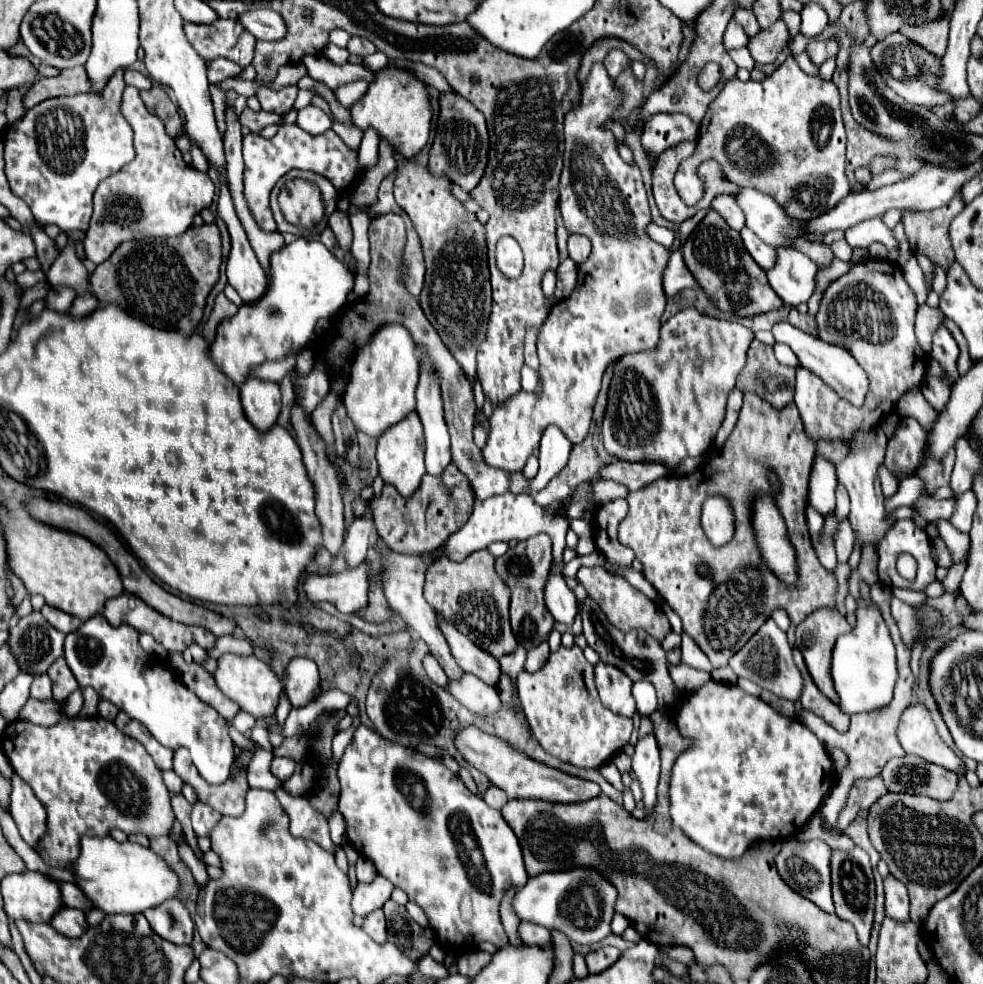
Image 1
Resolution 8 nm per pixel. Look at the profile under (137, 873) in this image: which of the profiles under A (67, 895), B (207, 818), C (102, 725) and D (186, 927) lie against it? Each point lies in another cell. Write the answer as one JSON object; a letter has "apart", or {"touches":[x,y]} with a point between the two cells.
{"A":{"touches":[82,892]},"B":"apart","C":{"touches":[79,845]},"D":{"touches":[159,904]}}

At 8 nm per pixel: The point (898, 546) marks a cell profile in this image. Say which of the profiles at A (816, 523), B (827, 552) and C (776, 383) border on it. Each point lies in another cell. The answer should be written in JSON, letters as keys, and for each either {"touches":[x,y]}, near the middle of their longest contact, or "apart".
{"A":"apart","B":"apart","C":"apart"}

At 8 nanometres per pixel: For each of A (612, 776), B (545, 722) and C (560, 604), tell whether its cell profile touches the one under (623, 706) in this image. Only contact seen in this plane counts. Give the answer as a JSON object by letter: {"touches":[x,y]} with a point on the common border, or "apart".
{"A":"apart","B":{"touches":[602,702]},"C":"apart"}

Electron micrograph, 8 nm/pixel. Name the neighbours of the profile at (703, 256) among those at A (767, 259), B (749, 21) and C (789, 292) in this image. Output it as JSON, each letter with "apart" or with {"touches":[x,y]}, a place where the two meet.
{"A":{"touches":[748,252]},"B":"apart","C":{"touches":[772,288]}}

